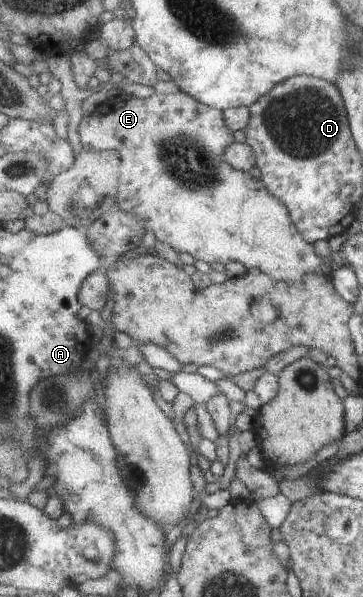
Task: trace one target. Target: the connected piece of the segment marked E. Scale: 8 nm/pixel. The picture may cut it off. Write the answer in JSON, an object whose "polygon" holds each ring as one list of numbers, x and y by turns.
{"polygon":[[184,92,173,93,169,95,162,95,155,93,152,96,141,99,134,96,115,96,108,101,94,108,93,112,86,114,78,131,80,134,80,141,82,146,91,151,121,151,123,157,123,165,125,165,125,173,121,179,120,192,117,193,117,208,135,215,138,220,141,220,147,232,152,232,157,241,171,245,177,252,186,252,190,254,195,260,202,260,206,264,213,265,213,263,220,263,225,266,230,261,236,261,242,264,246,270,256,269,266,275,269,275,275,282,296,283,303,280,306,276,321,276,327,274,327,265,325,261,315,251,315,245,304,240,301,232,295,226,291,218,289,209,276,196,270,193,270,190,261,181,261,179,254,179,247,172,234,169,230,164,227,164,223,159,224,151,230,148,233,141,233,132,226,126,224,119,224,112,218,108,210,107,205,103,199,102,191,95,186,95]]}

